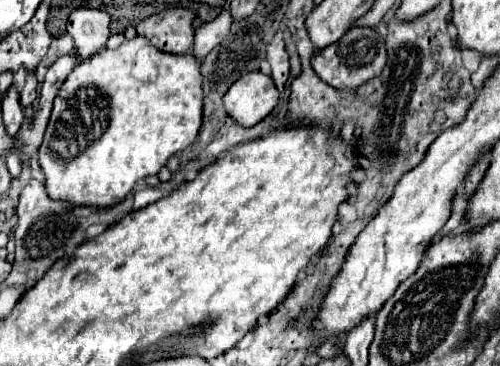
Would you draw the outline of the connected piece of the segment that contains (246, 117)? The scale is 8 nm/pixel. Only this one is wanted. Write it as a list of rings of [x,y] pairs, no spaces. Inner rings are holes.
[[[255,70],[243,74],[225,94],[227,114],[241,126],[251,128],[271,114],[279,100],[273,78]]]

